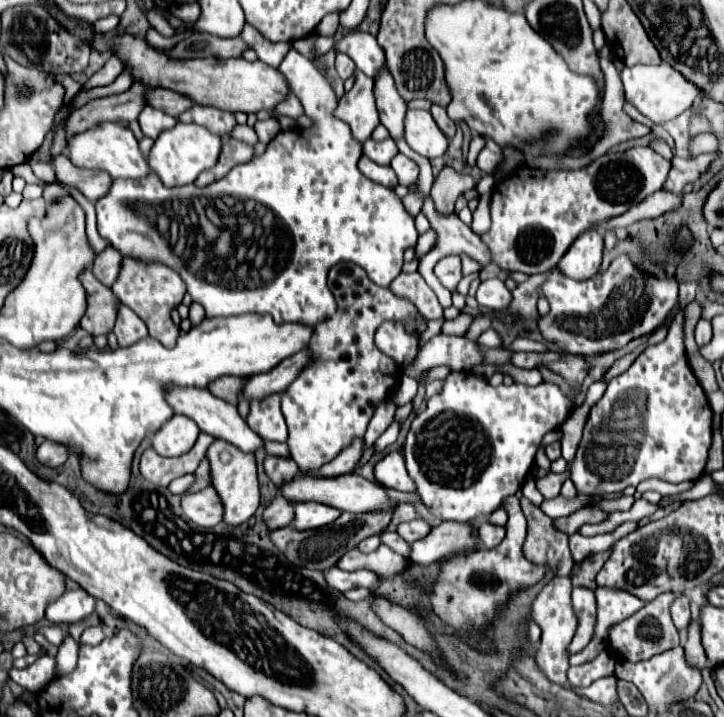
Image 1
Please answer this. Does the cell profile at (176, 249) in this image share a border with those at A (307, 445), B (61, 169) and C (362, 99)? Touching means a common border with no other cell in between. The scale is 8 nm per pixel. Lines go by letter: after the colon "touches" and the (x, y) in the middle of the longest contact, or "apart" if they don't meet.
A: touches (332, 292)
B: touches (106, 194)
C: touches (345, 122)

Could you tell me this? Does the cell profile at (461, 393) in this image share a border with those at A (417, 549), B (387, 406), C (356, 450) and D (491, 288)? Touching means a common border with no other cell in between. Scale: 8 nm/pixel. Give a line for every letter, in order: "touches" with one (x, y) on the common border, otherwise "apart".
A: touches (458, 521)
B: apart
C: apart
D: apart

